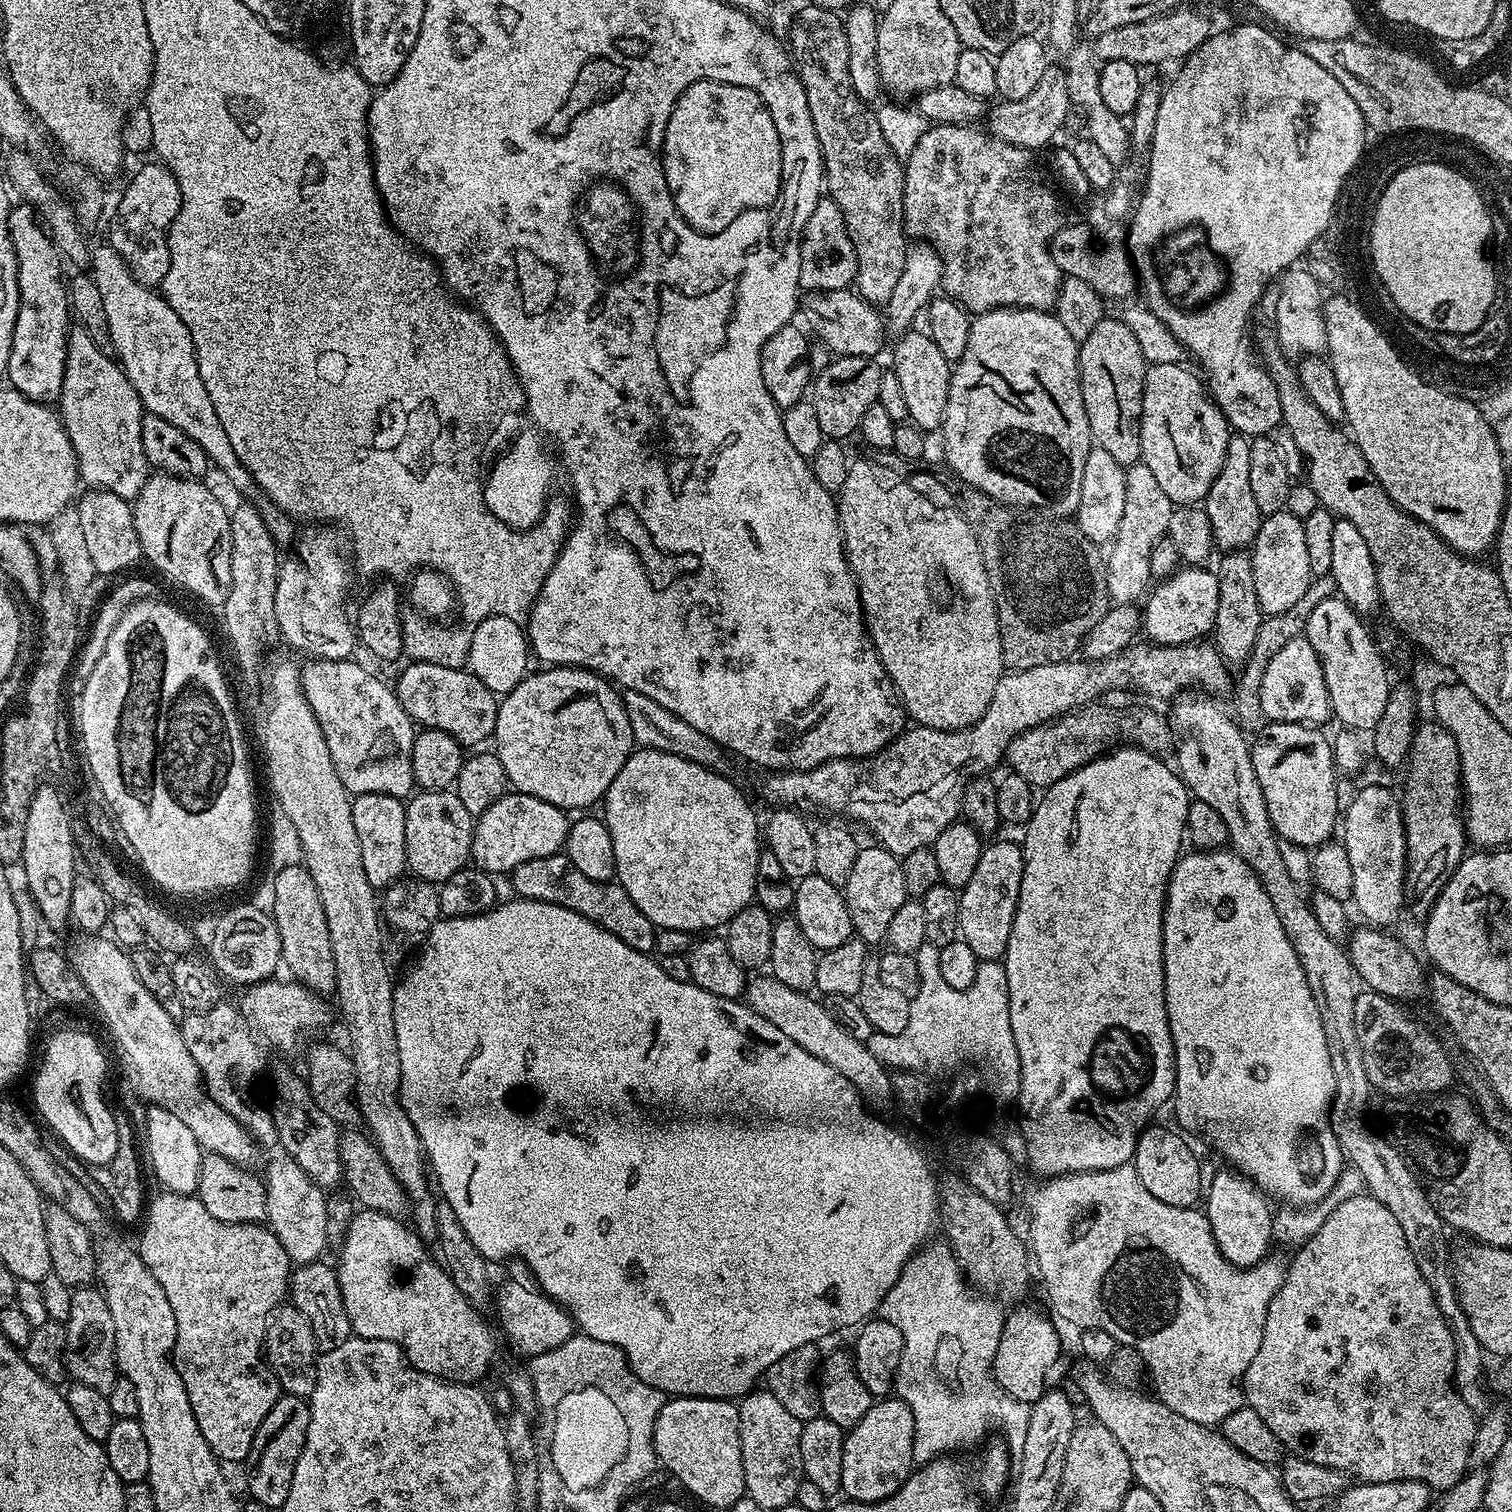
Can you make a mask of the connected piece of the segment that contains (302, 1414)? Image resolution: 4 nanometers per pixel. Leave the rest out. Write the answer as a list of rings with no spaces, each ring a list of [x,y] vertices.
[[[281,1395],[274,1402],[270,1414],[262,1422],[258,1434],[252,1443],[252,1449],[246,1461],[248,1467],[248,1488],[251,1499],[262,1502],[269,1510],[279,1510],[290,1494],[290,1482],[294,1478],[294,1466],[302,1446],[306,1442],[306,1430],[310,1426],[309,1401],[302,1396]]]

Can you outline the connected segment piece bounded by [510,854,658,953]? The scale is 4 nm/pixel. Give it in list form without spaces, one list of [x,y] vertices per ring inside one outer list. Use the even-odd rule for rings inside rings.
[[[563,854],[547,856],[546,858],[534,858],[530,862],[522,862],[510,873],[512,888],[517,897],[525,900],[541,900],[550,902],[558,906],[566,906],[594,922],[598,926],[605,928],[614,938],[622,938],[626,946],[630,946],[639,952],[651,953],[656,947],[657,929],[634,906],[634,901],[630,899],[630,894],[618,882],[607,880],[595,880],[586,878],[582,870],[578,870],[570,862],[570,858]]]

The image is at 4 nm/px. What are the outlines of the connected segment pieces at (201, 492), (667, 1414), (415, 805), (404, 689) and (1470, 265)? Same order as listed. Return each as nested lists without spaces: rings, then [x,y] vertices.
[[[152,474],[131,501],[143,559],[204,604],[223,606],[230,594],[230,512],[200,480]]]
[[[673,1396],[665,1399],[654,1422],[652,1445],[657,1461],[672,1471],[672,1476],[692,1496],[712,1508],[726,1510],[746,1493],[742,1474],[742,1442],[740,1441],[740,1410],[731,1399],[714,1400],[711,1396]]]
[[[420,790],[407,801],[406,814],[406,858],[407,871],[415,879],[428,880],[434,885],[441,885],[450,874],[458,874],[470,860],[472,855],[472,830],[474,818],[466,806],[462,806],[462,798],[454,790]]]
[[[421,660],[405,663],[405,668],[401,670],[400,677],[394,681],[395,694],[401,702],[405,712],[410,719],[419,727],[440,729],[459,741],[466,748],[488,741],[496,731],[497,710],[499,701],[497,697],[487,689],[469,670],[464,668],[451,668],[450,666],[438,666],[437,664],[424,663]]]
[[[1416,164],[1409,173],[1394,175],[1394,182],[1388,187],[1384,201],[1378,202],[1369,238],[1380,283],[1384,284],[1390,298],[1394,298],[1397,309],[1407,319],[1436,332],[1473,332],[1478,328],[1479,320],[1484,317],[1484,304],[1492,300],[1492,272],[1484,272],[1484,256],[1476,256],[1476,248],[1484,246],[1484,214],[1476,210],[1476,192],[1468,192],[1468,184],[1460,184],[1460,176],[1444,176],[1444,168],[1431,168],[1429,164]]]

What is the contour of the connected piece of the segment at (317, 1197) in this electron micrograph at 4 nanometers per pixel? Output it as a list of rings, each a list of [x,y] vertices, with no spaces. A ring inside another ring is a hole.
[[[280,1154],[277,1160],[269,1162],[268,1169],[262,1172],[262,1179],[266,1190],[266,1214],[268,1215],[266,1224],[276,1235],[278,1242],[282,1242],[282,1250],[286,1250],[289,1261],[296,1266],[317,1263],[323,1257],[320,1255],[328,1244],[325,1189],[319,1188],[306,1174],[306,1170],[302,1170],[302,1166],[298,1166],[298,1162],[294,1162],[286,1154]]]

